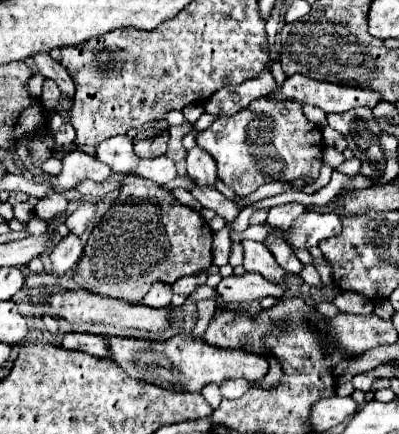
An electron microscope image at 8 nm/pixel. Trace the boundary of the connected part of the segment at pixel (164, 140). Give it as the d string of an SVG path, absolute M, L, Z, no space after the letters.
M168 131L160 133L154 139L146 139L146 141L134 143L134 153L140 159L154 159L154 157L166 155L166 149L168 149Z

